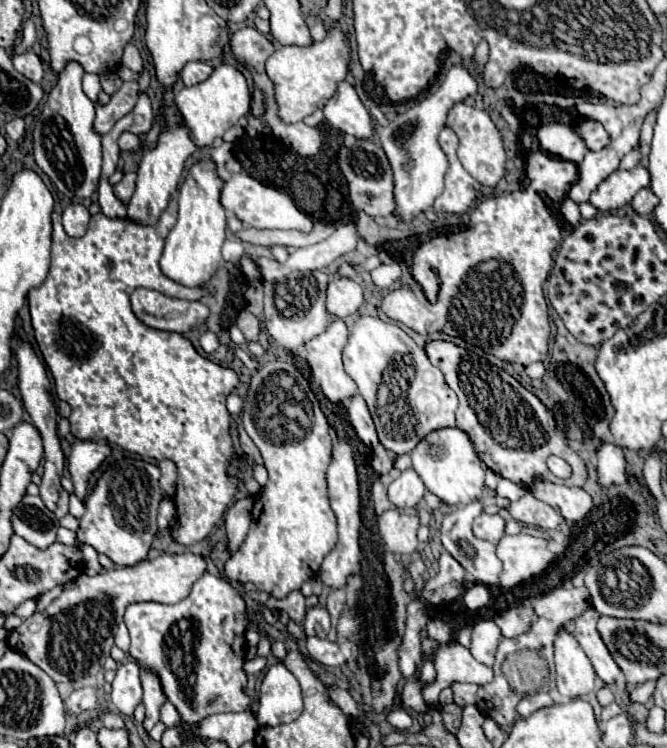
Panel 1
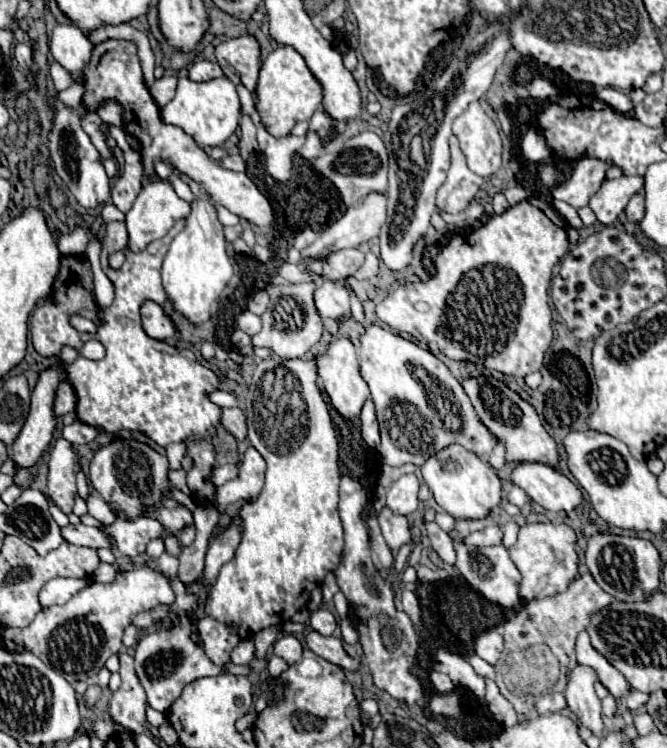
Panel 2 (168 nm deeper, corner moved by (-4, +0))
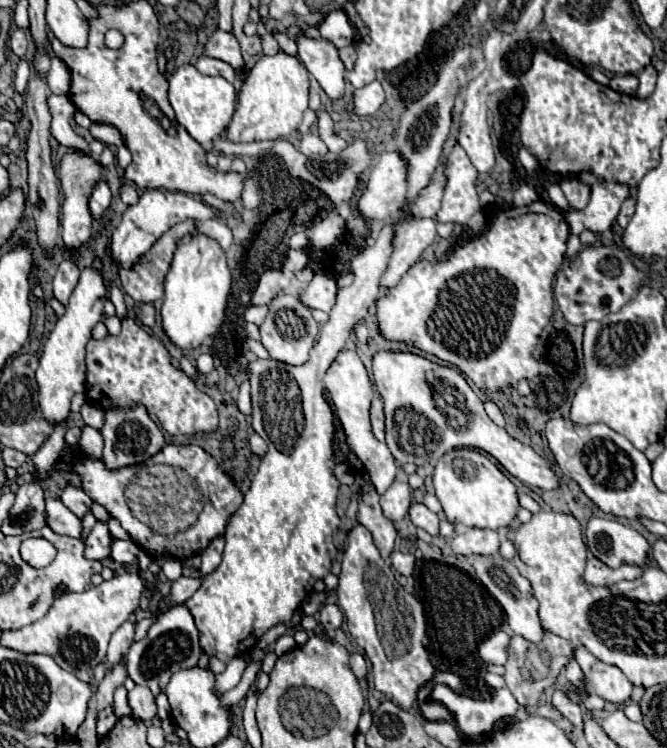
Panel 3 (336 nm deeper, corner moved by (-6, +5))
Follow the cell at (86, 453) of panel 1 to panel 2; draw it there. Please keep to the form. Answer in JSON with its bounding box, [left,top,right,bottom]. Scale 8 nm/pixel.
[86,494,114,524]

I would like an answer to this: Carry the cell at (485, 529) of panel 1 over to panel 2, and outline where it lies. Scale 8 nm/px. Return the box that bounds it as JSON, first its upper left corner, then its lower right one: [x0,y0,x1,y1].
[466,524,502,546]

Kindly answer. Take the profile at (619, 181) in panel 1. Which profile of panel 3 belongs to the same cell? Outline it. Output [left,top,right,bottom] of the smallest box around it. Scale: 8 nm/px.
[566,183,628,235]

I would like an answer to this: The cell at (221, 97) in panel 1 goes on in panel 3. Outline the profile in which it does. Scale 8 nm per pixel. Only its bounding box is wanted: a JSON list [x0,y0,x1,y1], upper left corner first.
[168,65,236,145]

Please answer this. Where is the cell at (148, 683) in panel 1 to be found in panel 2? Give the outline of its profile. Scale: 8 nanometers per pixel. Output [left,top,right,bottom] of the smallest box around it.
[134,620,226,714]

